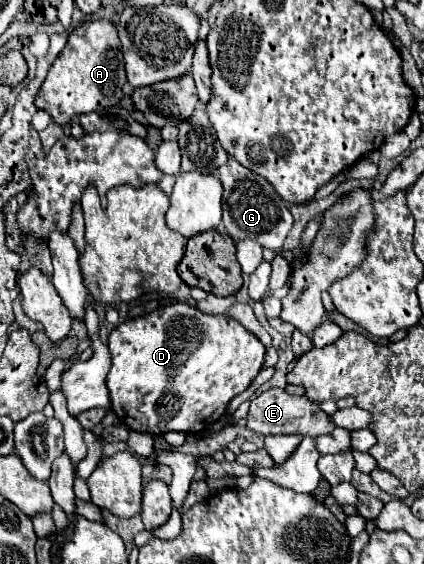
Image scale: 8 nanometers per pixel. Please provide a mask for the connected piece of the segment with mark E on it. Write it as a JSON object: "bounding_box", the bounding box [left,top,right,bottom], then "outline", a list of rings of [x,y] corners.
{"bounding_box":[246,388,336,438],"outline":[[[282,388],[264,390],[260,396],[252,400],[246,426],[252,432],[264,434],[264,436],[266,434],[302,434],[302,436],[312,436],[312,438],[324,436],[336,428],[330,416],[316,402],[308,400],[306,396],[290,396]]]}

